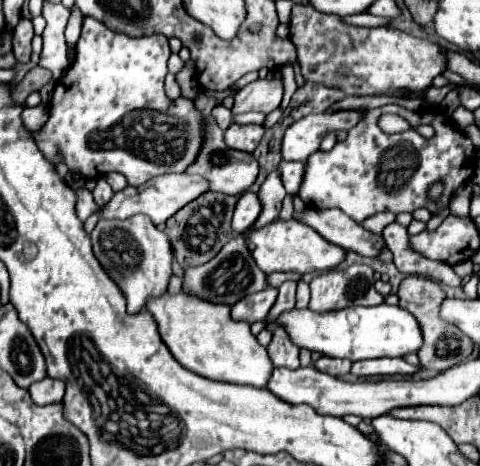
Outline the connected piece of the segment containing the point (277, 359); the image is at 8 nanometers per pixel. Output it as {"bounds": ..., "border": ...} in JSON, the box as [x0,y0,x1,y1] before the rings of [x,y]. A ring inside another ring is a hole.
{"bounds":[267,328,299,368],"border":[[[283,328],[273,330],[273,340],[267,346],[269,358],[275,366],[285,366],[285,368],[299,368],[299,348],[287,338],[287,332]]]}

